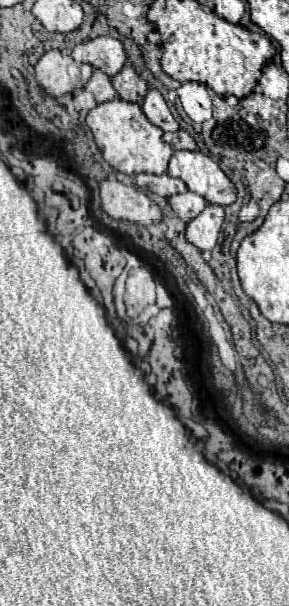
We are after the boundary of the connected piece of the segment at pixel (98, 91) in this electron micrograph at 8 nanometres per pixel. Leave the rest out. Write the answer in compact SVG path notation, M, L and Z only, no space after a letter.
M98 69L94 71L94 75L90 77L90 81L88 81L88 85L84 89L90 91L90 93L94 93L94 97L96 97L98 103L112 101L112 99L118 97L118 91L112 85L112 77L106 75L106 73L102 73L102 71L98 71Z

